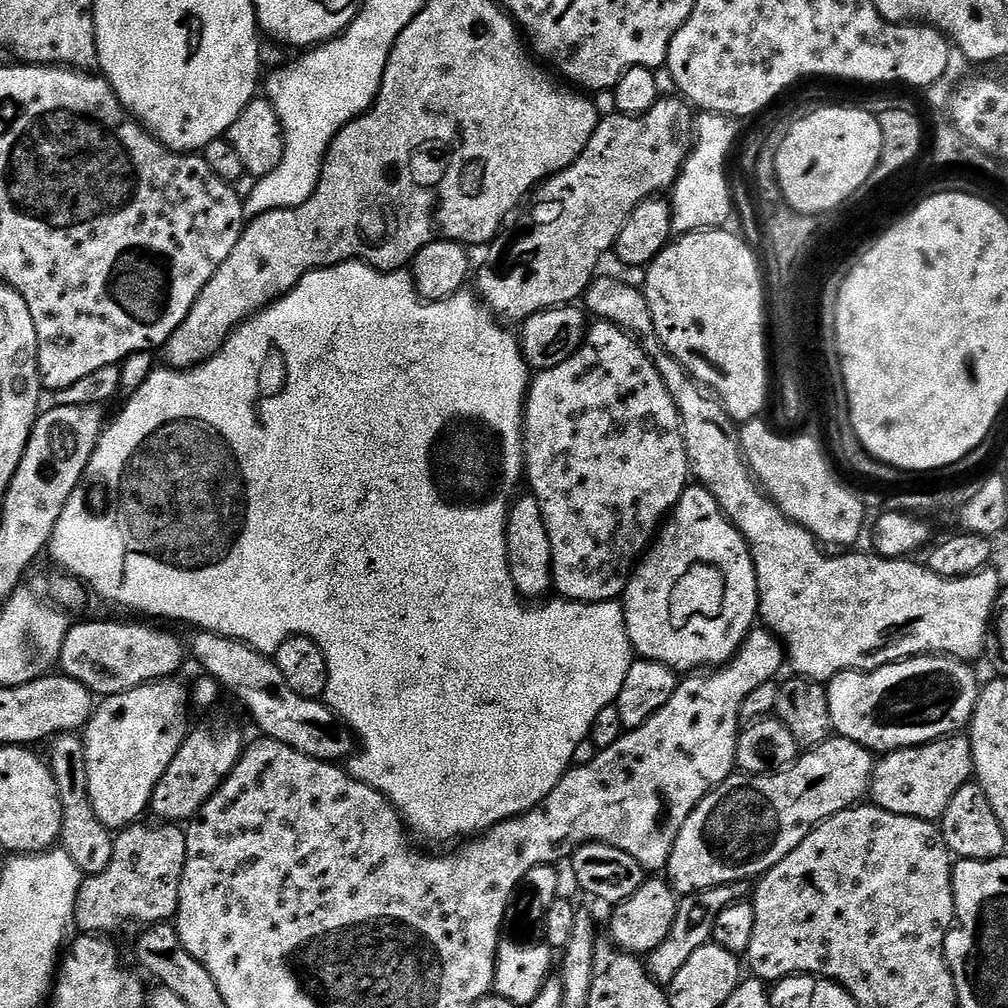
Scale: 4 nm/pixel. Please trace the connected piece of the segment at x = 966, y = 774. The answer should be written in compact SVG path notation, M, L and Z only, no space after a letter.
M957 734L946 736L942 740L931 740L928 744L919 744L917 748L899 748L896 752L889 752L884 760L875 765L872 770L870 785L870 800L877 808L886 810L890 814L909 816L919 820L939 821L946 806L950 806L950 798L962 790L962 786L973 779L972 742L967 735Z

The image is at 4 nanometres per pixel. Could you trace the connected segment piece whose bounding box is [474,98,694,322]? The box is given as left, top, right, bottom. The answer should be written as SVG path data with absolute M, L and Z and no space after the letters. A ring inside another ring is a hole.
M661 98L645 116L605 115L577 160L535 189L532 229L525 236L497 235L487 245L488 261L481 266L477 276L475 273L475 291L501 321L523 322L551 308L575 305L588 291L589 284L597 275L600 259L615 249L618 234L633 210L643 200L667 193L683 170L684 160L693 148L694 112L688 106L680 108L679 103L681 101L676 98Z

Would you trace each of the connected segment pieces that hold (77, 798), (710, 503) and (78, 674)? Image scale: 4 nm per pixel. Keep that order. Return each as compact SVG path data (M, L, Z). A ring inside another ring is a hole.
M61 734L55 737L51 744L50 767L62 802L62 830L59 843L63 852L70 854L70 862L78 866L81 874L102 874L102 870L110 866L114 836L109 828L98 822L98 814L94 814L94 806L90 806L90 778L86 778L84 741L76 734Z
M689 486L685 488L680 501L676 503L666 523L659 529L654 543L647 549L646 555L635 565L634 571L628 577L628 588L622 597L624 624L628 627L628 640L631 642L635 655L645 660L653 660L665 664L677 674L692 674L697 670L708 670L713 666L723 666L739 652L744 645L748 633L753 631L760 610L760 591L756 588L756 571L752 565L752 555L748 552L748 544L740 536L740 531L724 516L724 511L714 502L714 498L705 488Z
M112 620L73 623L58 661L63 675L82 682L97 697L117 696L143 684L175 677L184 664L186 644L176 636L148 624L115 624Z

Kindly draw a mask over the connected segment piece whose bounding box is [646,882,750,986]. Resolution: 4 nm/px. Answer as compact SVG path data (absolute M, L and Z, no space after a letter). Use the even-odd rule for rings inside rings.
M747 883L723 884L717 888L707 888L701 892L695 892L689 896L680 896L676 905L676 917L674 924L670 926L670 932L660 946L654 951L647 953L646 967L648 975L661 986L667 986L672 983L674 974L682 970L686 958L694 954L704 944L712 940L712 931L714 922L722 910L726 910L731 904L738 904L747 901L750 896L750 888Z

